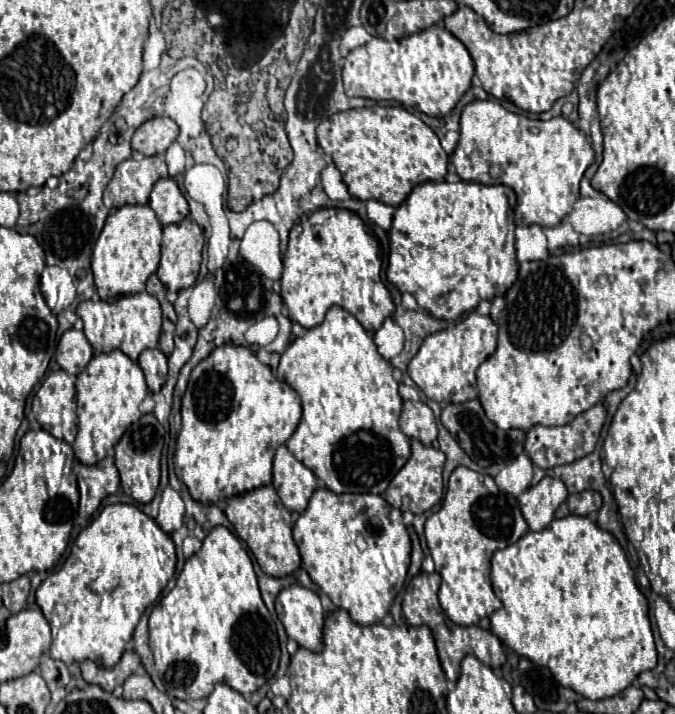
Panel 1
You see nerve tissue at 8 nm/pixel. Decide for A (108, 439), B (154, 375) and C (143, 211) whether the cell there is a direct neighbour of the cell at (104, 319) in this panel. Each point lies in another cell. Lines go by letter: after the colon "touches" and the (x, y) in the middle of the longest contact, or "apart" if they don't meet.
A: touches (118, 350)
B: touches (145, 349)
C: touches (119, 298)

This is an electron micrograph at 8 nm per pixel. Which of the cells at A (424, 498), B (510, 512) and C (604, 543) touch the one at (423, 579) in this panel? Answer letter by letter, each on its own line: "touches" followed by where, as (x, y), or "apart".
A: apart
B: touches (442, 607)
C: touches (497, 639)

